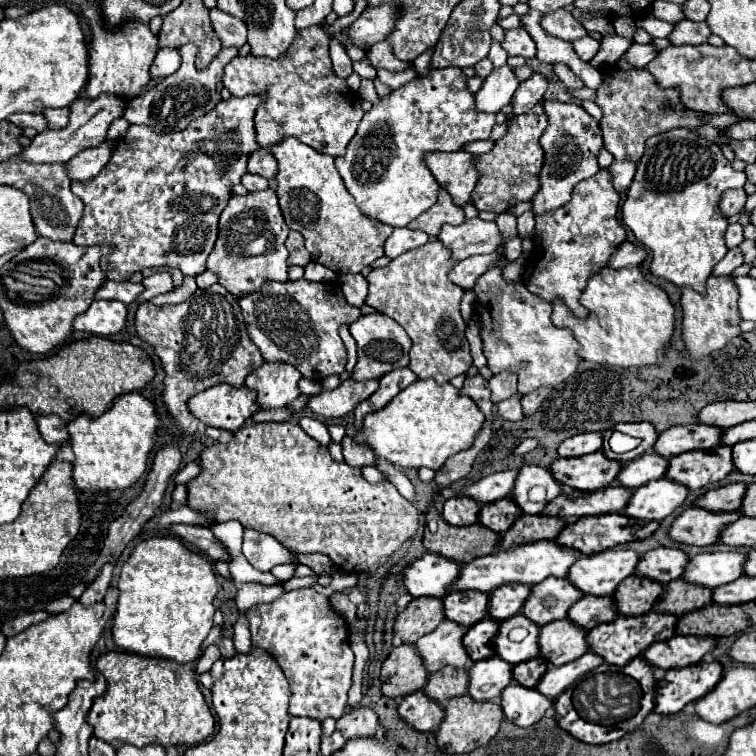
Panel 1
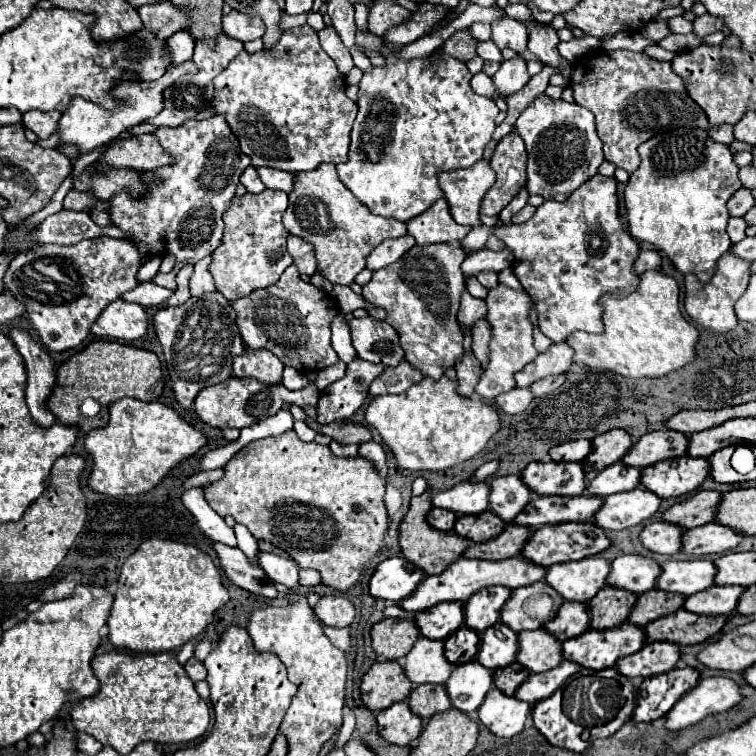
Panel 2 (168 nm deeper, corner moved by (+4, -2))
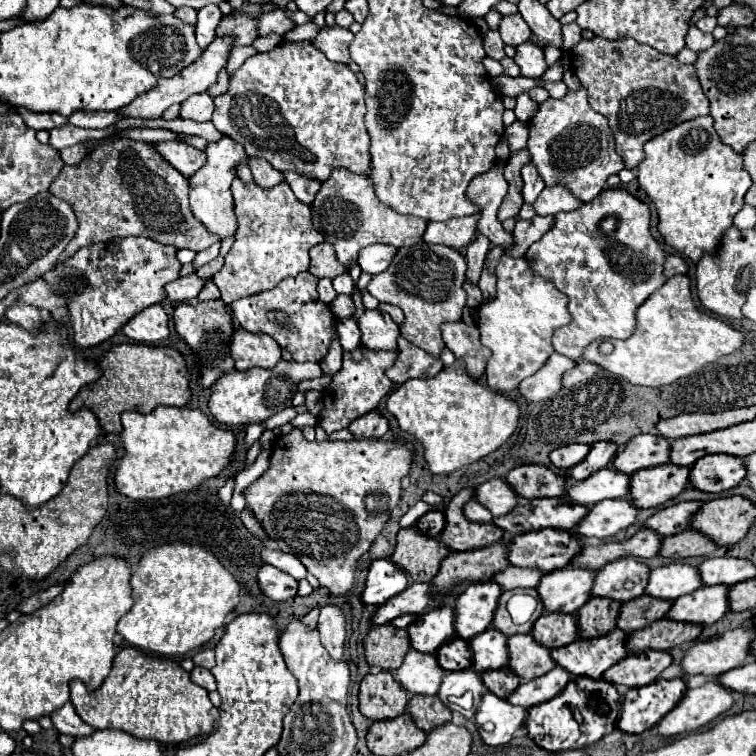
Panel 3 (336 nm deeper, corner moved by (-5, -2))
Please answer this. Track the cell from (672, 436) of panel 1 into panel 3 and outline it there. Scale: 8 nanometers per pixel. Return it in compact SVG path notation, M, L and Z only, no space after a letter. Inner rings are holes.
M638 434L626 442L624 450L616 452L612 466L622 474L634 474L642 468L652 468L668 462L670 440L654 434Z

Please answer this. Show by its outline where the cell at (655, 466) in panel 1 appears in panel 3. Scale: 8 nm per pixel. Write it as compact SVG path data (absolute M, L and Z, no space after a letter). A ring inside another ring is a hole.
M602 468L568 488L568 498L582 506L594 506L606 498L626 498L630 492L630 476L612 468Z

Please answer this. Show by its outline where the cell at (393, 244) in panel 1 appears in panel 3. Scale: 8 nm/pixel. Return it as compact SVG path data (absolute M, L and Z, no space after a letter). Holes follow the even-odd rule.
M372 244L372 246L366 246L366 248L360 250L358 264L360 264L362 272L378 274L378 272L384 272L390 266L394 254L396 254L396 248L394 246Z

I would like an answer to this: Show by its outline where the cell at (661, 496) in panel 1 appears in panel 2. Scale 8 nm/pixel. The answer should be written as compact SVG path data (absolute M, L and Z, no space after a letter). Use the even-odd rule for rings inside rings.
M645 488L611 494L595 514L595 524L603 530L623 530L649 520L661 506L661 498Z

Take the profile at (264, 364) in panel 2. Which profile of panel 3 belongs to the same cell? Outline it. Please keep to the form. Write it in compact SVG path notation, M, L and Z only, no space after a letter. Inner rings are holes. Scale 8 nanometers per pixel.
M236 326L230 340L230 354L234 358L236 370L248 368L274 368L280 356L280 346L268 334L250 334Z

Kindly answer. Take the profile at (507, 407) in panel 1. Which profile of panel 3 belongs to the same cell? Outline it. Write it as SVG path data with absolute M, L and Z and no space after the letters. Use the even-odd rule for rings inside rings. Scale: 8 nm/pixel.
M558 352L530 378L520 382L520 394L528 402L542 402L552 398L562 388L562 374L576 366L576 360L570 360Z

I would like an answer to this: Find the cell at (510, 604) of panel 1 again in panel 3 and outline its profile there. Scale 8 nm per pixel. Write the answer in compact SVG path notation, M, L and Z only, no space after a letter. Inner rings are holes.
M496 582L472 584L454 602L454 630L460 638L474 638L492 624L496 602L500 596Z

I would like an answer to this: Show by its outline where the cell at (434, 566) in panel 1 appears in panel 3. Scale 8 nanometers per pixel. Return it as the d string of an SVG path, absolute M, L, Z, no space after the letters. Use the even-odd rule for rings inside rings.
M374 560L368 568L366 586L360 598L364 604L382 606L388 598L408 588L408 584L410 584L410 576L404 570L400 570L396 564L392 564L390 560Z

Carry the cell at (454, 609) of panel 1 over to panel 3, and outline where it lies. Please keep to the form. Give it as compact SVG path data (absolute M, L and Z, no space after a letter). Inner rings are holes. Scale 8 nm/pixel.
M450 606L434 608L416 618L408 628L410 646L424 654L434 654L454 636L454 610Z

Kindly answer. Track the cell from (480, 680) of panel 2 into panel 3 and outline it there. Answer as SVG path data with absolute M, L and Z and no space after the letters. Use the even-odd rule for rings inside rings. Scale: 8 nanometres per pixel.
M476 670L446 672L444 678L442 678L442 684L440 684L440 690L438 690L438 698L440 698L440 700L444 702L444 706L450 708L452 712L460 712L464 718L472 718L476 710L462 710L462 708L456 708L456 704L450 704L450 702L448 702L450 696L462 696L464 692L472 692L472 694L474 694L474 700L476 700L476 706L480 704L482 694L486 692L486 688L482 686L480 672L476 672Z

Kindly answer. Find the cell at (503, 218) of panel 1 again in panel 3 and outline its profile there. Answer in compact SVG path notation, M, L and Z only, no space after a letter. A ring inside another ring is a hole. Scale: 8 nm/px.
M528 162L528 166L522 166L522 180L524 180L524 202L534 202L538 198L538 194L544 190L544 182L542 182L542 176L538 174L536 166L532 162Z

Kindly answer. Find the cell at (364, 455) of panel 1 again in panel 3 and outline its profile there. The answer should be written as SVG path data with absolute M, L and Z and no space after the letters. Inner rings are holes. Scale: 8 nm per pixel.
M372 410L362 418L354 420L348 430L356 438L382 438L388 432L388 420L378 410Z

